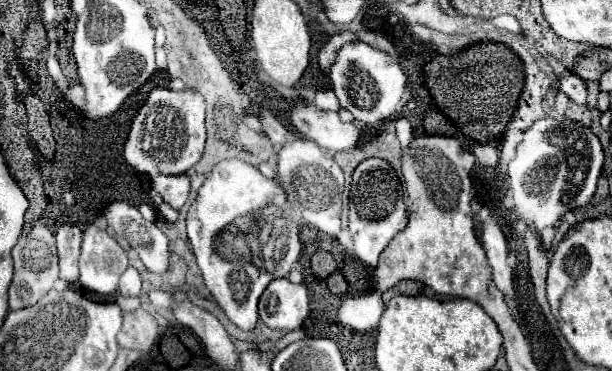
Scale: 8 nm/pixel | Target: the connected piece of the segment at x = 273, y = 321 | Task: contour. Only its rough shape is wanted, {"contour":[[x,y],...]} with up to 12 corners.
{"contour":[[278,278],[260,296],[272,330],[296,330],[308,316],[304,284]]}

